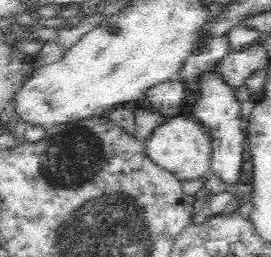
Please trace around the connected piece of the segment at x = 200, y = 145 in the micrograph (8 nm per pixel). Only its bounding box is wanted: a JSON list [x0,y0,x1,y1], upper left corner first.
[144,114,211,181]

